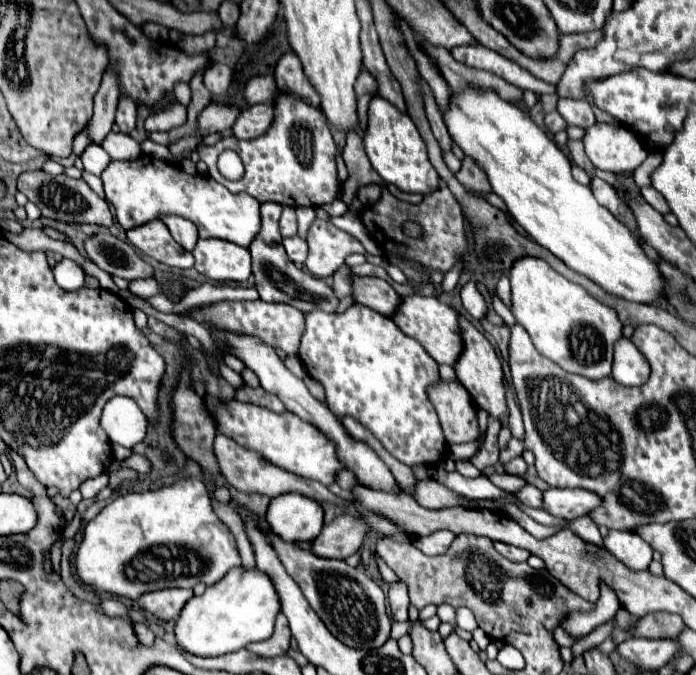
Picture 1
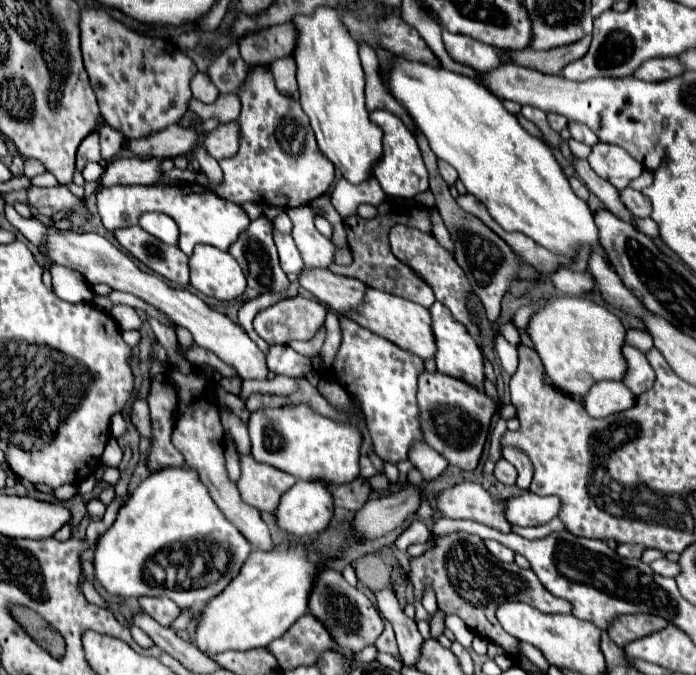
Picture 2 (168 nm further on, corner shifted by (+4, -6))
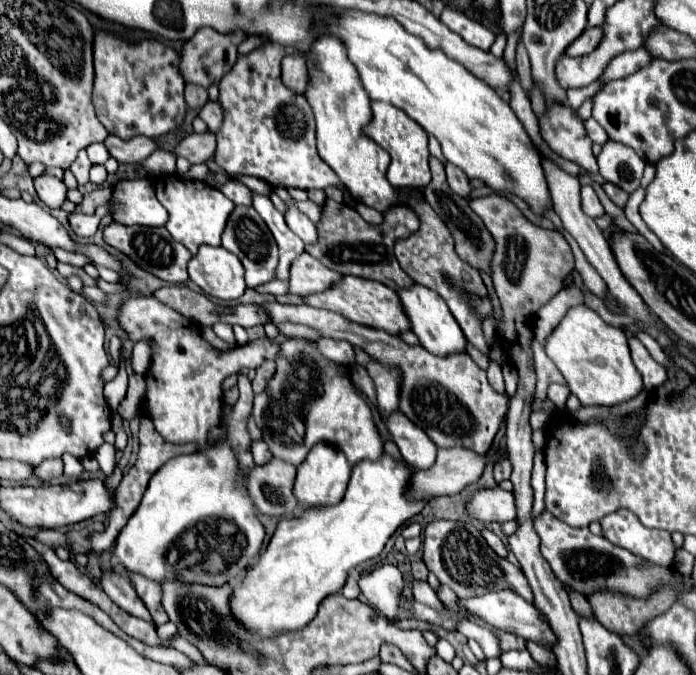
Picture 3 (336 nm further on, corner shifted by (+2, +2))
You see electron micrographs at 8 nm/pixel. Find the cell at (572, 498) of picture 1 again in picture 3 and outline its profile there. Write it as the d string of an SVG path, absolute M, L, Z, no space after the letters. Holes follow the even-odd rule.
M500 486L478 490L468 504L468 514L480 522L500 522L502 524L502 522L514 520L516 518L514 492L502 490Z

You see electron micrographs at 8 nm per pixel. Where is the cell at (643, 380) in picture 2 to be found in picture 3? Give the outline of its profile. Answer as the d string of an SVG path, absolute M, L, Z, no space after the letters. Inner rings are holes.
M632 336L628 340L630 344L630 350L632 350L632 360L634 360L634 366L638 368L638 372L642 374L642 382L644 382L644 388L646 390L652 390L656 386L660 386L664 380L666 380L666 370L648 354L648 350L644 348L644 344Z

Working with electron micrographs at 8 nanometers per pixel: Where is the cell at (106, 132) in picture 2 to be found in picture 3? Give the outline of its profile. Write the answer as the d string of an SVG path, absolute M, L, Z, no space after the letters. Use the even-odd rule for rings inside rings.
M96 142L96 144L88 146L88 156L90 156L92 164L104 164L110 158L110 152L106 150L104 142Z

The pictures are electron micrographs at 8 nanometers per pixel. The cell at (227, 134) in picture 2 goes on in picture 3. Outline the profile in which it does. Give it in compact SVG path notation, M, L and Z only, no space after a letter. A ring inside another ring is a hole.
M204 132L204 134L190 134L186 136L178 148L176 154L188 158L188 162L198 164L198 162L206 162L208 158L212 158L212 154L216 152L216 134L214 132Z

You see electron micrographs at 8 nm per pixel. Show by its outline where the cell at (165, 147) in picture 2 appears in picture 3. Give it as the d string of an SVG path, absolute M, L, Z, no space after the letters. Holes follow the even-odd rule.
M108 136L104 140L110 156L114 156L118 162L142 162L146 160L152 152L160 150L154 138L146 136L134 136L130 140L120 140L118 136Z

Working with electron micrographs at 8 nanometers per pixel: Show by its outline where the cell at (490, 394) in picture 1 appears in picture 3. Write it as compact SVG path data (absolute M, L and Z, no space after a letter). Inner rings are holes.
M414 284L414 288L408 290L398 290L402 306L406 308L406 314L410 316L410 324L412 324L412 332L418 336L420 344L432 352L434 356L450 356L456 352L466 352L466 336L462 332L462 328L458 326L458 322L454 320L454 316L450 314L450 308L446 306L446 302L442 300L442 296L438 296L438 292L432 292L426 286Z

